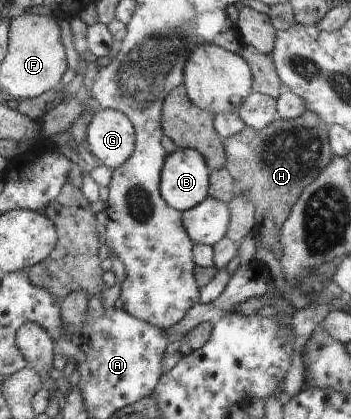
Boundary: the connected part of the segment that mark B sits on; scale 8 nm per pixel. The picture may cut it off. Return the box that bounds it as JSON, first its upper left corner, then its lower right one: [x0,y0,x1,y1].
[160,148,211,213]

